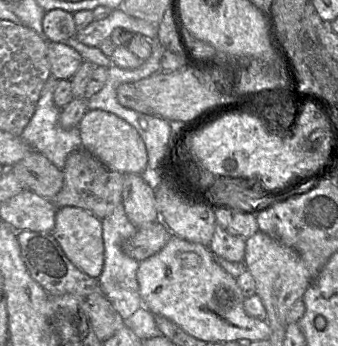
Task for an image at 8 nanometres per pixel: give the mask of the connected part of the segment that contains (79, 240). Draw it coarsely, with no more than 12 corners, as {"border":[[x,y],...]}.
{"border":[[82,208],[57,209],[52,234],[90,277],[104,264],[101,219]]}

